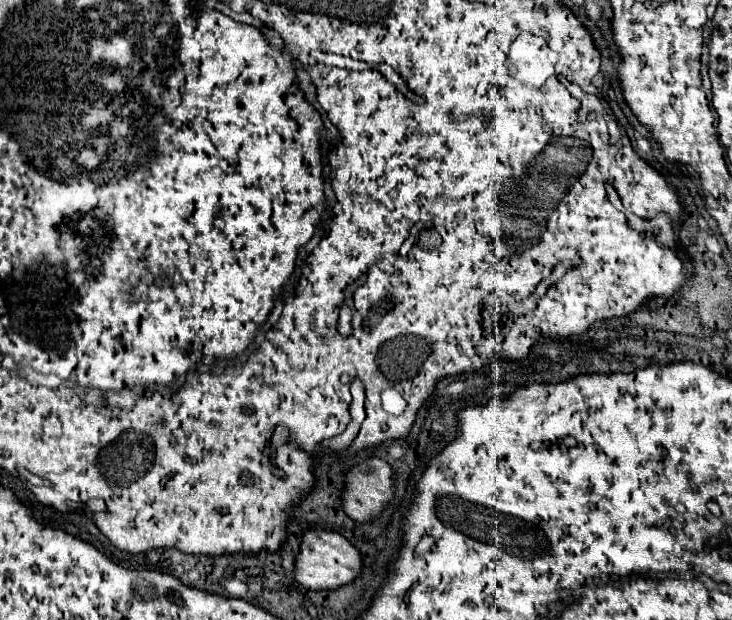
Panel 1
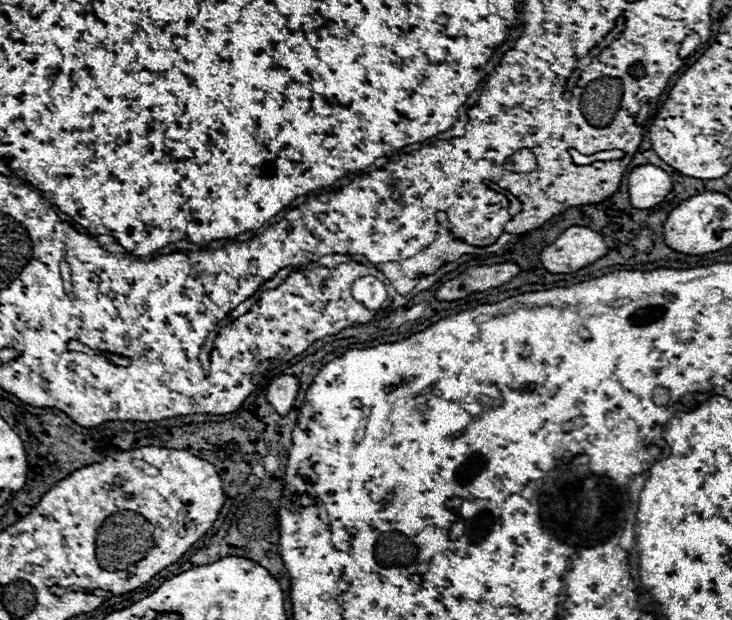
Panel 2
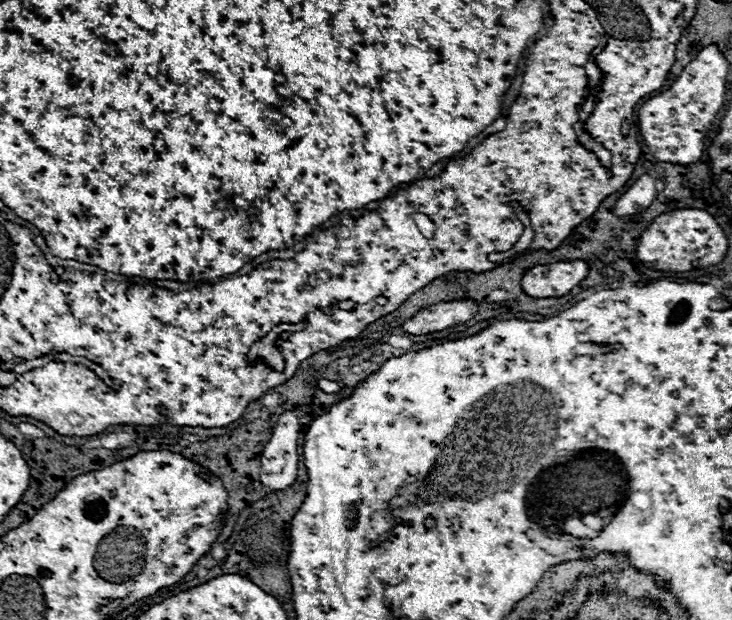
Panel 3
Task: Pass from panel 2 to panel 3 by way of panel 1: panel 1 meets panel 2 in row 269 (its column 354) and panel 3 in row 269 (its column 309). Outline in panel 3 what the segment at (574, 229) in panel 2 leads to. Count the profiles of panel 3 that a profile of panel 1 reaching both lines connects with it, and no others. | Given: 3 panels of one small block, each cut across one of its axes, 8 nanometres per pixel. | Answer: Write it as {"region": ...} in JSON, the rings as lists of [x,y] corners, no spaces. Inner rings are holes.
{"region":[[[584,260],[534,266],[524,274],[522,290],[530,298],[560,298],[578,286],[588,270],[590,268]]]}

